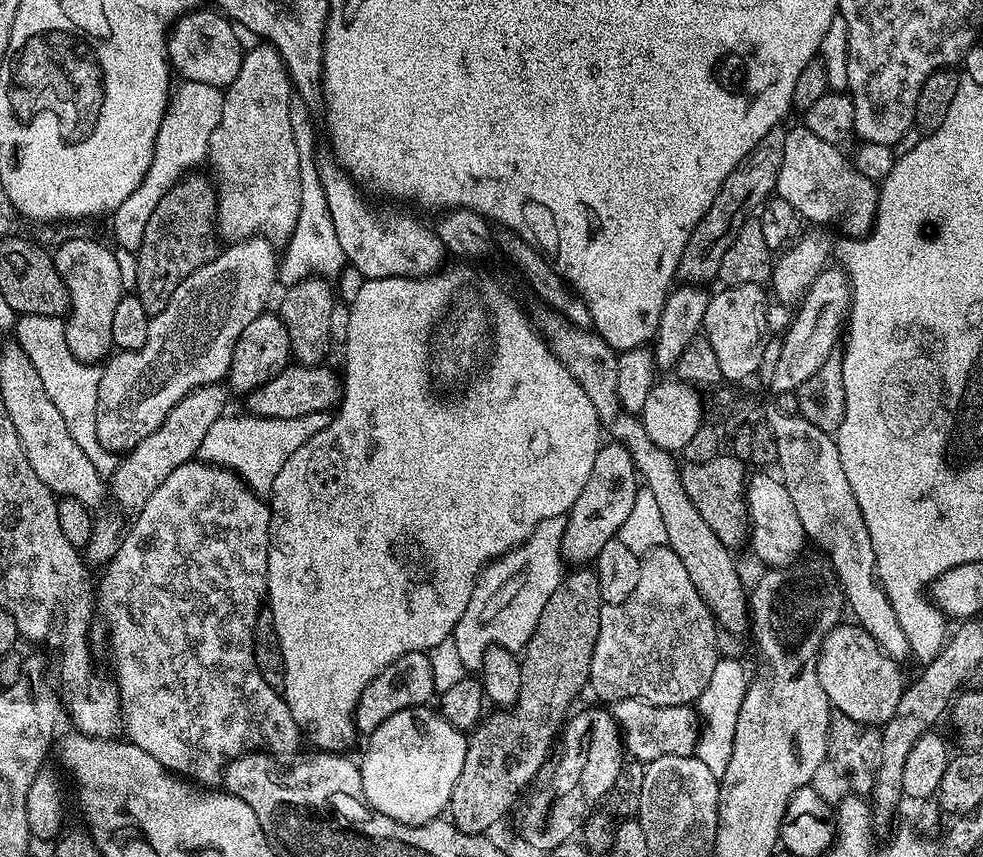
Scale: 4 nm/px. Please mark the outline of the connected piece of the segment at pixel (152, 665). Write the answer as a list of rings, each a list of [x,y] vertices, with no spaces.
[[[205,462],[178,466],[178,470],[174,470],[170,478],[154,490],[150,502],[146,502],[144,509],[131,521],[129,528],[132,529],[129,532],[127,529],[119,550],[103,569],[104,577],[98,580],[98,608],[100,604],[104,611],[108,636],[112,639],[112,656],[116,659],[114,683],[118,689],[118,708],[121,713],[132,708],[132,733],[127,733],[126,739],[156,758],[169,771],[200,786],[219,785],[228,763],[248,752],[263,750],[277,758],[295,757],[300,748],[299,740],[302,740],[298,722],[294,722],[294,714],[290,714],[290,706],[277,689],[266,686],[266,678],[258,674],[258,666],[254,662],[254,626],[268,595],[268,527],[272,517],[269,505],[265,501],[263,504],[259,498],[240,476],[225,467]]]

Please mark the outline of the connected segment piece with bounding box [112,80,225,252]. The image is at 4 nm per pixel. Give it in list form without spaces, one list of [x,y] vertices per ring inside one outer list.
[[[184,80],[180,84],[177,89],[173,89],[169,108],[160,123],[150,170],[137,190],[134,190],[134,194],[130,194],[130,197],[112,213],[112,232],[116,240],[115,245],[119,248],[132,252],[140,248],[142,238],[146,234],[146,225],[163,195],[180,180],[180,177],[195,169],[192,167],[207,159],[210,138],[221,121],[225,91],[193,80]]]

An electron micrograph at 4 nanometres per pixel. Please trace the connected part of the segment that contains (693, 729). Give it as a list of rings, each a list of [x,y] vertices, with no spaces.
[[[618,700],[611,705],[612,717],[620,728],[627,755],[636,762],[657,760],[663,756],[691,756],[702,729],[697,713],[688,706],[654,706],[641,700]]]

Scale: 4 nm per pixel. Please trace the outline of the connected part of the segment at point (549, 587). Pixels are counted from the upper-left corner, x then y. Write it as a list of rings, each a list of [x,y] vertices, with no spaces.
[[[568,516],[558,518],[546,518],[534,530],[534,534],[518,548],[513,548],[502,557],[505,566],[504,572],[496,572],[488,581],[476,589],[476,593],[470,598],[470,606],[466,606],[466,614],[456,623],[454,639],[462,662],[468,670],[480,670],[486,652],[491,648],[505,648],[512,653],[519,653],[528,644],[529,638],[536,633],[538,618],[542,618],[542,610],[546,610],[546,602],[550,602],[550,594],[558,590],[562,577],[566,572],[566,561],[561,556],[564,535],[568,529]]]

